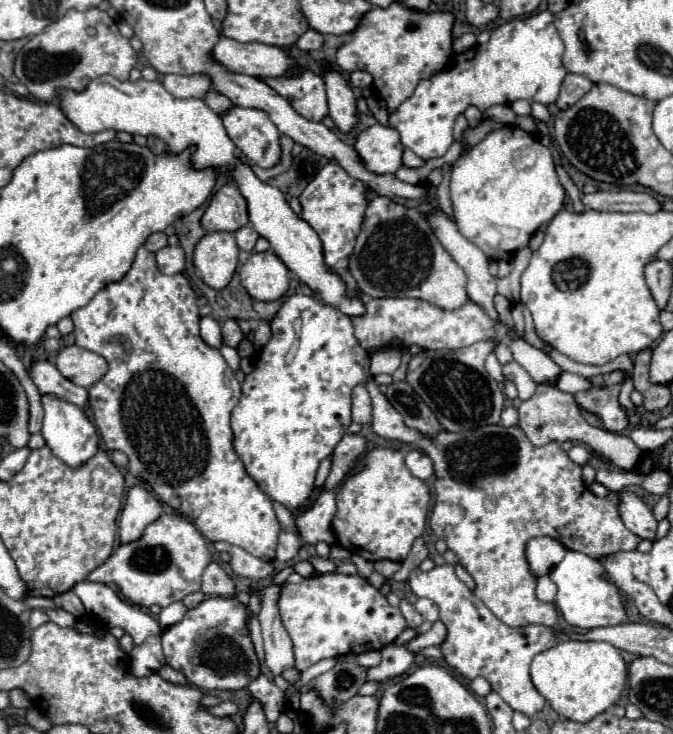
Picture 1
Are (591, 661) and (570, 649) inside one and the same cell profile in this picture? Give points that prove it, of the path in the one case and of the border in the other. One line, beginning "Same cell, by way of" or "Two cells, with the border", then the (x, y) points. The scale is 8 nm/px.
Same cell, by way of (576, 662)

